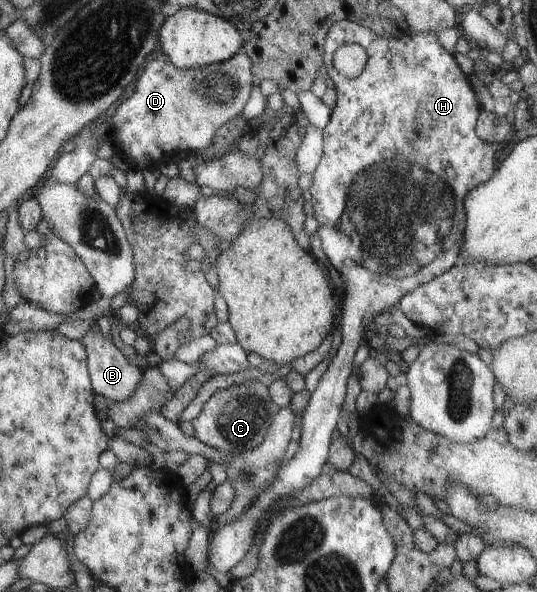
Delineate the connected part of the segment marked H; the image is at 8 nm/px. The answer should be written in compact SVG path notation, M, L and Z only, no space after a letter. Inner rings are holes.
M341 19L340 21L335 21L333 26L330 26L329 32L327 33L325 44L324 44L324 66L323 72L325 76L330 76L333 79L337 100L335 108L333 108L330 114L329 122L325 128L322 128L324 145L321 160L312 174L314 181L313 185L310 187L312 204L314 209L314 217L317 222L319 222L319 228L317 230L319 236L321 237L321 244L323 247L323 252L325 256L329 259L330 264L339 272L341 279L343 280L344 289L344 301L342 308L342 318L341 318L341 344L337 348L337 352L332 356L331 362L329 363L327 370L322 374L318 381L318 385L314 392L310 396L308 405L305 410L300 414L299 419L301 421L301 435L299 438L299 448L295 452L295 456L285 462L280 466L277 474L271 482L271 484L256 498L256 501L247 507L247 510L241 513L233 521L225 524L222 527L216 527L213 534L210 535L210 540L208 544L208 555L209 555L209 566L207 566L206 571L212 575L215 572L227 572L230 571L236 564L239 564L245 554L249 552L251 544L255 542L255 532L259 530L259 524L263 522L263 518L267 518L267 514L271 513L271 506L275 506L275 502L282 501L283 498L291 498L293 494L297 494L299 490L303 490L305 486L315 482L315 478L319 478L323 474L323 466L327 461L329 446L337 427L337 422L341 416L341 409L343 406L343 401L346 397L347 380L351 376L351 369L353 366L353 357L356 350L360 345L366 341L368 336L368 331L373 326L374 318L377 314L381 314L388 310L389 308L398 304L399 300L405 296L408 292L415 290L417 286L421 284L427 284L431 282L433 278L445 274L452 266L457 265L461 262L461 244L463 244L463 234L466 226L466 216L465 214L465 203L464 198L467 193L470 193L476 186L487 182L490 178L495 176L495 157L497 155L497 150L494 148L494 144L490 144L487 141L481 140L475 132L476 122L482 109L480 102L475 98L475 91L473 90L472 84L470 83L470 77L463 74L463 70L459 68L459 63L456 61L454 55L449 54L441 44L439 44L438 35L432 32L408 32L405 36L398 39L386 39L380 37L375 32L367 30L364 26L357 24L355 21L350 21L347 19ZM357 43L359 46L363 46L367 52L367 62L365 63L365 68L363 72L357 76L357 78L347 78L344 74L341 74L334 67L334 52L341 45Z

